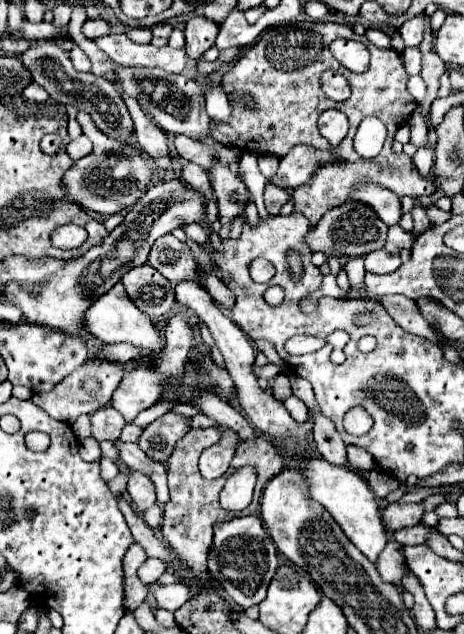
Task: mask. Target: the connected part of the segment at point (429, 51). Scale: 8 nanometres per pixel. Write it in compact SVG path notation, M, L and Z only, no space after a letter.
M425 16L425 36L423 36L423 42L419 44L419 50L423 54L423 60L421 60L421 78L427 84L427 94L419 102L419 108L421 108L421 114L425 118L427 128L433 128L431 118L429 118L429 110L431 110L433 100L437 98L439 78L445 74L445 62L441 62L441 58L437 58L437 54L433 52L433 28L431 28L429 16Z

